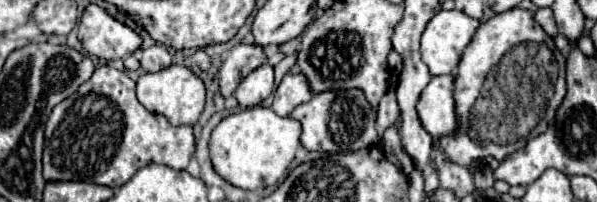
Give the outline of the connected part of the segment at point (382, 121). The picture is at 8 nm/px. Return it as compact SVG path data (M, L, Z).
M387 90L387 94L381 98L379 108L377 108L377 124L379 128L389 128L397 122L399 118L399 104L395 98L395 90Z

